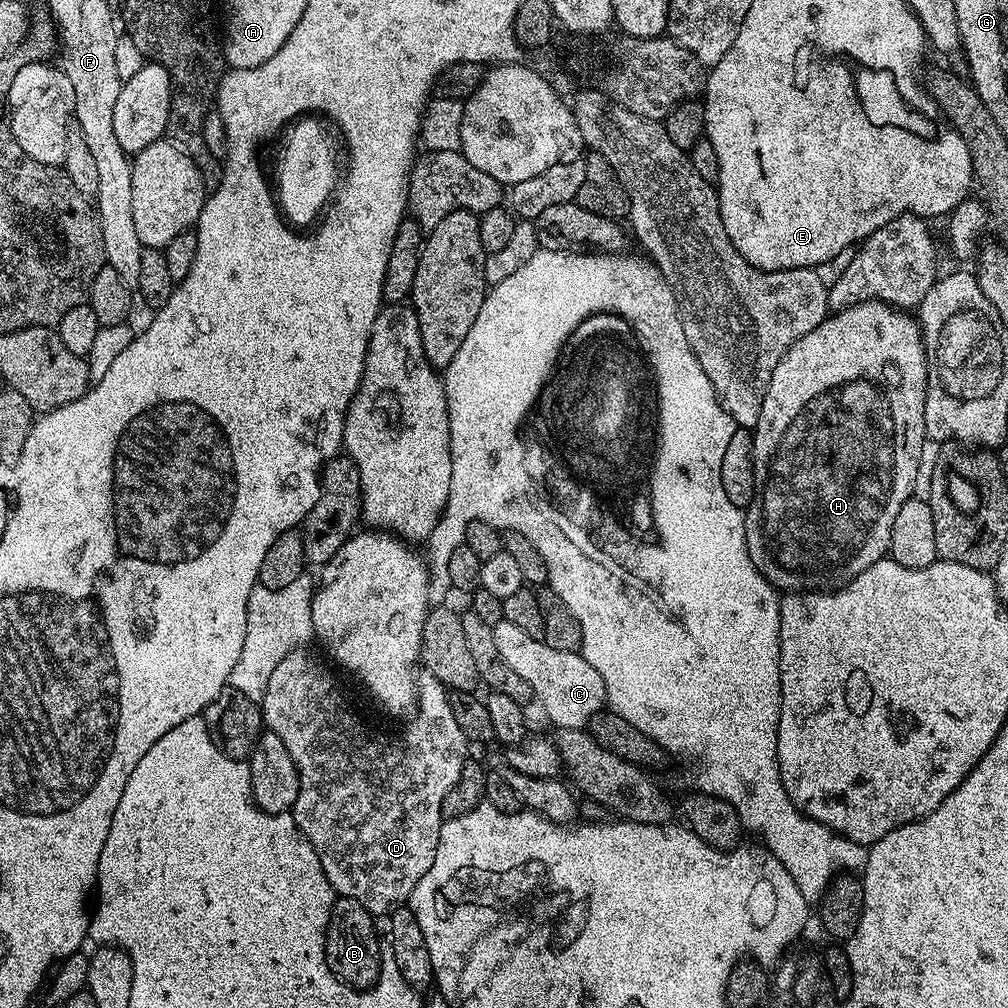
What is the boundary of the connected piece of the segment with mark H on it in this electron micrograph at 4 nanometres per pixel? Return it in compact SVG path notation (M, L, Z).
M867 300L855 304L853 308L833 311L827 320L810 330L786 354L782 362L774 366L766 398L762 402L762 414L752 432L752 465L756 479L756 494L749 502L744 518L746 546L754 566L771 582L773 588L785 593L805 590L824 590L829 586L840 586L853 580L862 570L874 566L874 562L889 555L890 530L902 502L912 495L914 478L918 478L918 458L925 442L924 407L926 406L926 386L928 385L928 359L924 353L924 340L920 337L920 322L915 315L897 310L880 300Z

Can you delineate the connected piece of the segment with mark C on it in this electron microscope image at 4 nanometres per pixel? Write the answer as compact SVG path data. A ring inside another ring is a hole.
M504 619L492 625L492 633L498 654L502 654L502 662L511 666L529 684L535 703L544 707L549 722L556 724L557 729L587 729L605 711L608 695L602 674L598 674L598 670L594 670L594 666L590 666L590 662L586 662L579 651L554 650L554 646L547 644L544 639L530 638L526 630Z

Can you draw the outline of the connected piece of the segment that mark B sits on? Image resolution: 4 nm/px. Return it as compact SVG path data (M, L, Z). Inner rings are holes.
M345 896L333 899L332 917L324 935L324 957L333 976L352 988L373 988L380 977L382 940L376 937L376 924L372 920L375 920L373 913L368 912L362 902L354 902L354 898Z

